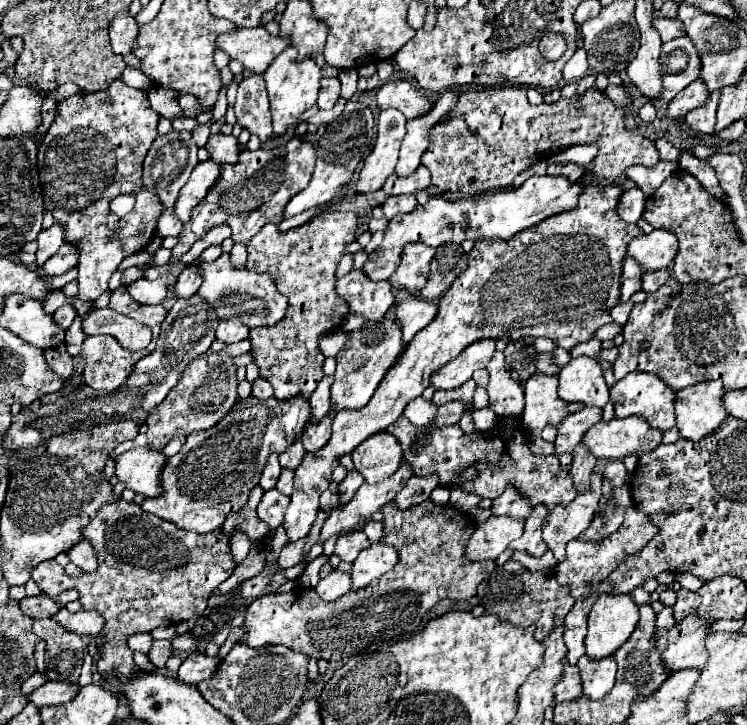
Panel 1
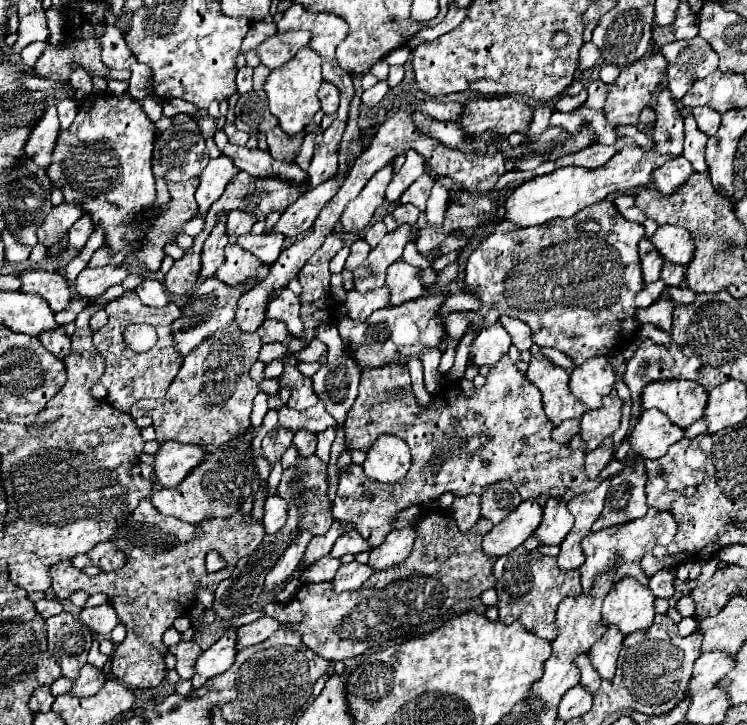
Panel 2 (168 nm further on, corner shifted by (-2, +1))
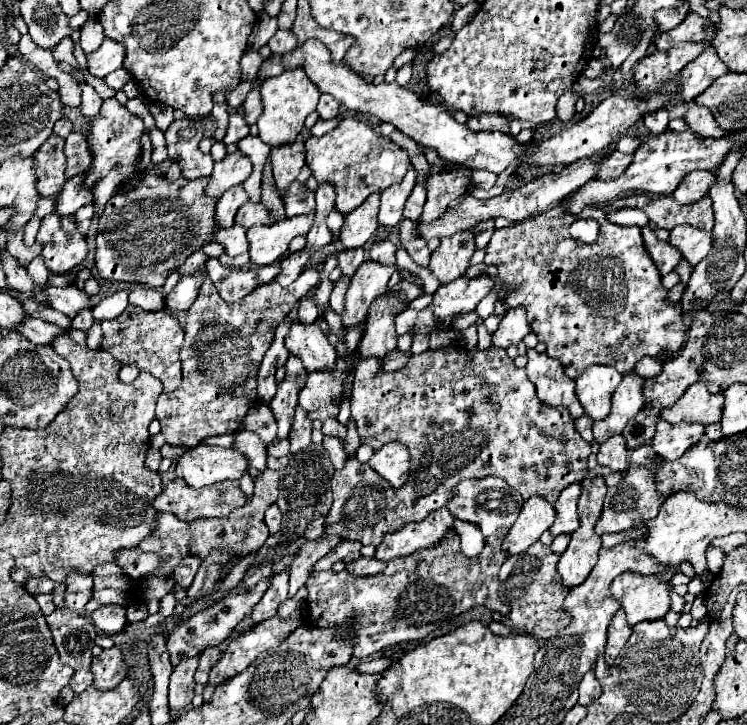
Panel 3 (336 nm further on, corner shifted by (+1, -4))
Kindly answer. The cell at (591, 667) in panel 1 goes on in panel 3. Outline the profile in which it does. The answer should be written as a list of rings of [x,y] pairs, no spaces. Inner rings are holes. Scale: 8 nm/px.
[[[617,611],[617,615],[611,619],[611,625],[607,629],[607,645],[605,645],[607,665],[613,665],[615,657],[627,643],[629,635],[631,635],[631,627],[625,623],[625,615],[621,615],[621,611]]]

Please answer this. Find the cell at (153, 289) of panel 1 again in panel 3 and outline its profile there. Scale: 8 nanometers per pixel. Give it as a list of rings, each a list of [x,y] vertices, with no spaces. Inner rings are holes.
[[[137,287],[129,293],[129,303],[131,305],[137,305],[145,311],[159,311],[165,307],[165,301],[163,301],[163,293],[153,289],[153,287]]]

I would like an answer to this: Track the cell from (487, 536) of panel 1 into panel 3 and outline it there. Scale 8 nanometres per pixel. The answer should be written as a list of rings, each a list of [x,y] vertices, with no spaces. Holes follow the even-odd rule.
[[[541,495],[529,497],[523,503],[517,521],[511,525],[509,533],[505,535],[501,549],[507,555],[523,553],[533,541],[541,537],[543,531],[547,531],[547,527],[553,525],[553,519],[555,519],[555,511],[551,503],[547,503]]]

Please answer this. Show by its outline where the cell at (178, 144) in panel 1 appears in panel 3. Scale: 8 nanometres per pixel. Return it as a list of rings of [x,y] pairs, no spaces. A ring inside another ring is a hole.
[[[199,119],[173,121],[169,125],[169,129],[165,131],[169,159],[173,159],[175,163],[179,161],[179,165],[183,167],[183,171],[189,177],[199,173],[199,169],[203,169],[203,167],[211,167],[211,163],[213,163],[209,155],[203,155],[199,151],[199,141],[203,139],[203,133],[205,133],[205,129]],[[191,163],[195,163],[193,171],[191,171]]]

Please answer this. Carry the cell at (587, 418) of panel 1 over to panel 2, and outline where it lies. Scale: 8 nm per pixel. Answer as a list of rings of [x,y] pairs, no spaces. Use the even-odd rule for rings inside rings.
[[[606,396],[602,408],[588,410],[582,416],[580,434],[586,440],[586,452],[600,446],[600,442],[604,438],[612,436],[620,428],[622,404],[624,404],[624,400],[620,396]]]

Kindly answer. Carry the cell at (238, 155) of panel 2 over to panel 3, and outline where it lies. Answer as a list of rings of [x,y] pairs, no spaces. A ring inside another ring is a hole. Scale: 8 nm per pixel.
[[[293,181],[285,193],[279,193],[283,205],[285,205],[285,211],[287,211],[287,217],[295,217],[295,215],[303,215],[303,213],[309,213],[315,209],[315,195],[313,191],[299,183],[299,181]]]

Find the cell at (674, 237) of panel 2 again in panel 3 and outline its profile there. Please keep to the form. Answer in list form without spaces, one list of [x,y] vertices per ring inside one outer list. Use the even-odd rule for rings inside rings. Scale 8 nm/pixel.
[[[677,225],[671,229],[667,243],[673,245],[675,249],[679,249],[683,259],[691,267],[695,267],[709,253],[709,249],[713,245],[713,235],[703,229],[691,227],[691,225]]]

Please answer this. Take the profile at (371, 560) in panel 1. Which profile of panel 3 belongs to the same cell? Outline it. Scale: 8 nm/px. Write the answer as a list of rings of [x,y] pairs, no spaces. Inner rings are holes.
[[[443,507],[441,511],[433,511],[423,521],[409,523],[401,531],[385,535],[383,543],[375,551],[375,559],[387,563],[389,559],[409,555],[413,551],[419,551],[421,547],[431,547],[433,543],[443,539],[445,533],[451,531],[451,523],[453,515],[447,507]]]

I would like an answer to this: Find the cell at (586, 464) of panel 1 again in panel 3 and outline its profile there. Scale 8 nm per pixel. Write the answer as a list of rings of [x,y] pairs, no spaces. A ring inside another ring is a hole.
[[[615,435],[615,437],[611,437],[607,443],[603,443],[599,447],[597,463],[601,467],[609,467],[611,471],[625,471],[629,467],[623,435]]]

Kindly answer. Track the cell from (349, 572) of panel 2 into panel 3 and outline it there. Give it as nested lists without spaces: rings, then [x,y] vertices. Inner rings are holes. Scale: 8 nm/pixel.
[[[359,557],[357,561],[353,563],[347,563],[347,573],[351,575],[357,575],[357,577],[369,577],[369,575],[377,575],[385,569],[385,563],[377,561],[377,559],[365,559],[365,557]]]

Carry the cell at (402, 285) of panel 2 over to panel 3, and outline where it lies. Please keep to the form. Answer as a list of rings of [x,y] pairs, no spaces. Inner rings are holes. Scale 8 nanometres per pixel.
[[[387,289],[387,293],[379,295],[367,313],[367,325],[363,333],[363,341],[359,345],[359,355],[379,357],[383,359],[387,351],[397,347],[397,333],[395,333],[395,317],[409,307],[407,297],[403,291]]]

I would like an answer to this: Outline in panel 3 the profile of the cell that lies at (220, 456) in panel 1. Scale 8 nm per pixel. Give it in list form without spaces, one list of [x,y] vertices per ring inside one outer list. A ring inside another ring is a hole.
[[[173,479],[171,483],[167,483],[161,491],[161,495],[155,497],[153,507],[157,511],[169,511],[173,513],[177,519],[199,519],[199,517],[225,517],[229,515],[235,507],[245,505],[247,497],[245,493],[239,489],[239,485],[235,481],[221,481],[221,483],[213,483],[209,487],[201,487],[201,489],[193,489],[187,483],[181,483],[181,479]]]

